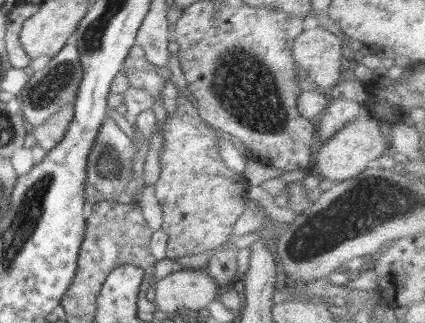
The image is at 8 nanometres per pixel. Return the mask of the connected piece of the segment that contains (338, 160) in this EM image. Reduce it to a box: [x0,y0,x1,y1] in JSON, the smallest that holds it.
[315,103,388,183]

